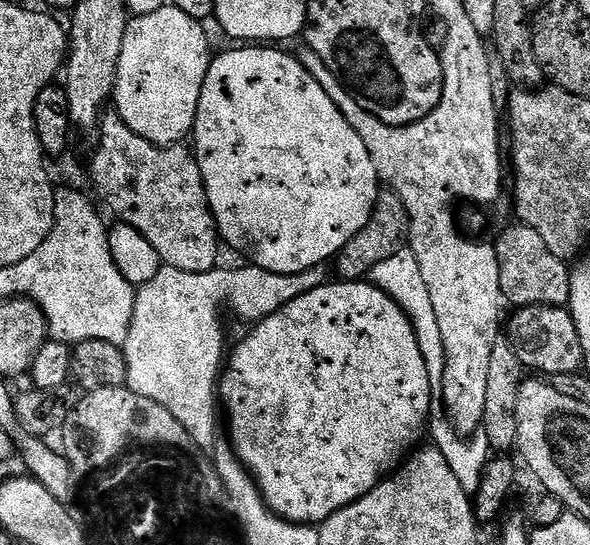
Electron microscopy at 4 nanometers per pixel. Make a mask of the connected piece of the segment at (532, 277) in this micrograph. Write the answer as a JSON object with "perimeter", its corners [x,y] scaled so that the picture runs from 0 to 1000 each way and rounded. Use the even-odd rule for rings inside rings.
{"perimeter":[[[881,407],[871,413],[856,420],[837,446],[847,488],[847,532],[858,556],[873,565],[893,560],[949,565],[963,560],[968,539],[966,486],[956,477],[941,473],[941,466],[927,459],[920,437],[907,422]]]}

